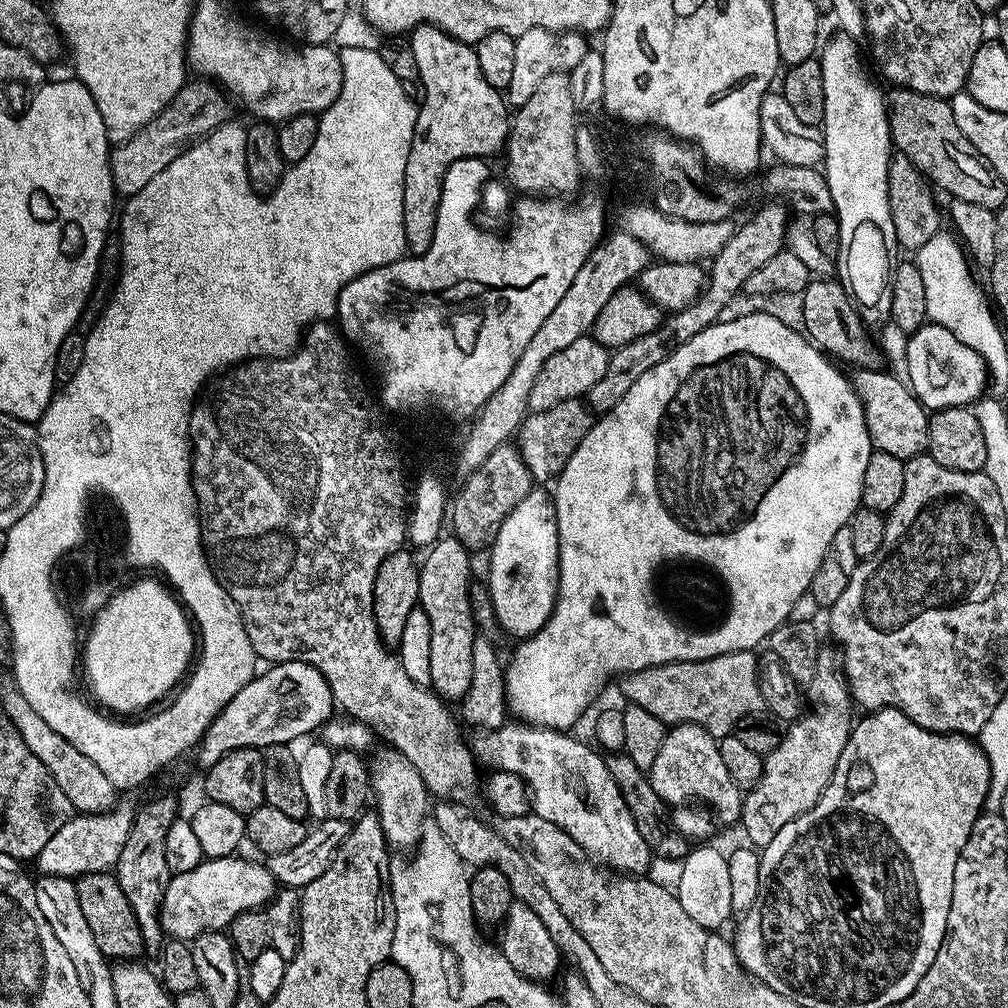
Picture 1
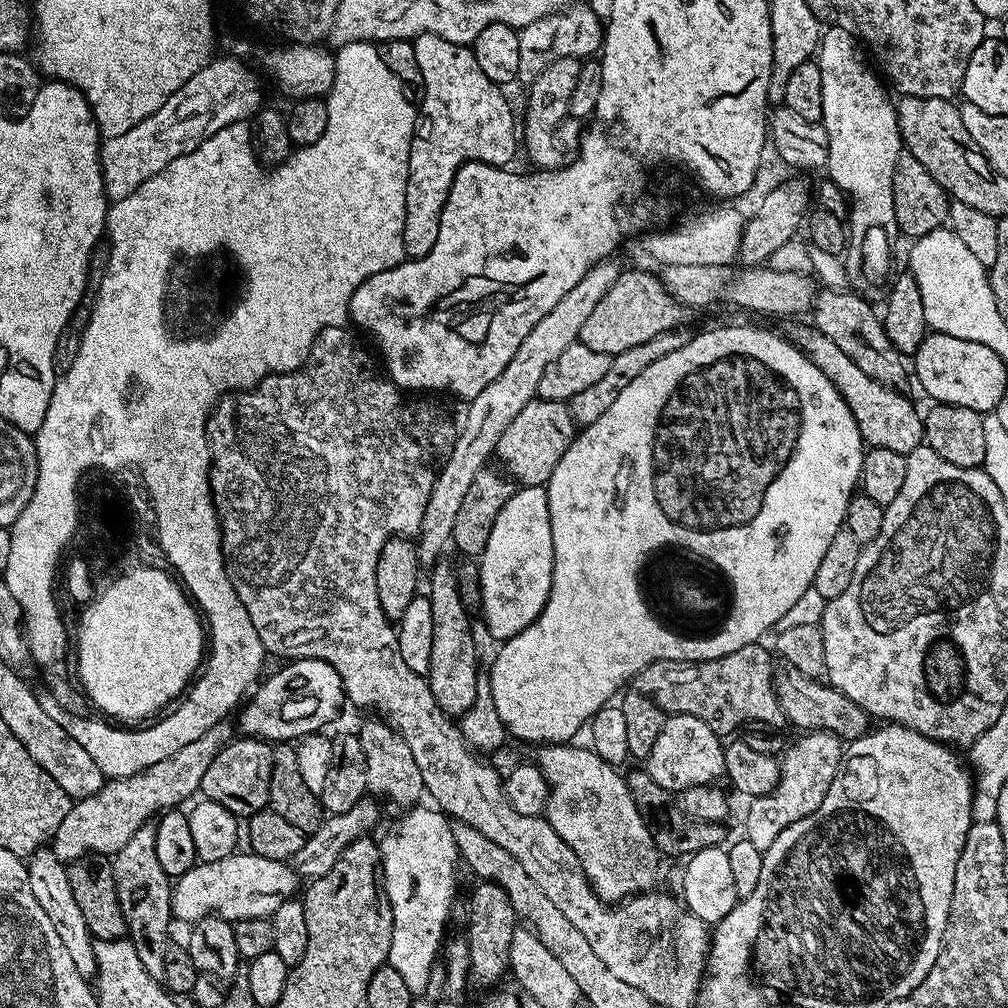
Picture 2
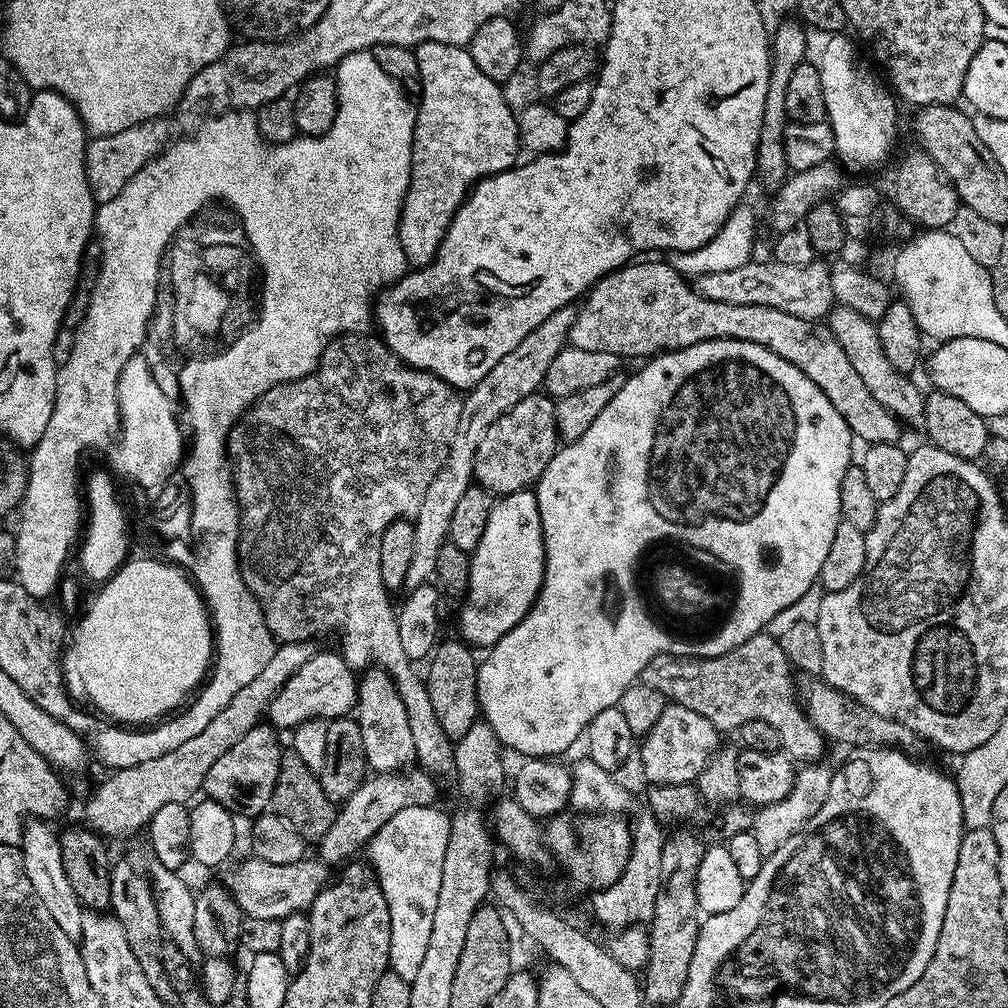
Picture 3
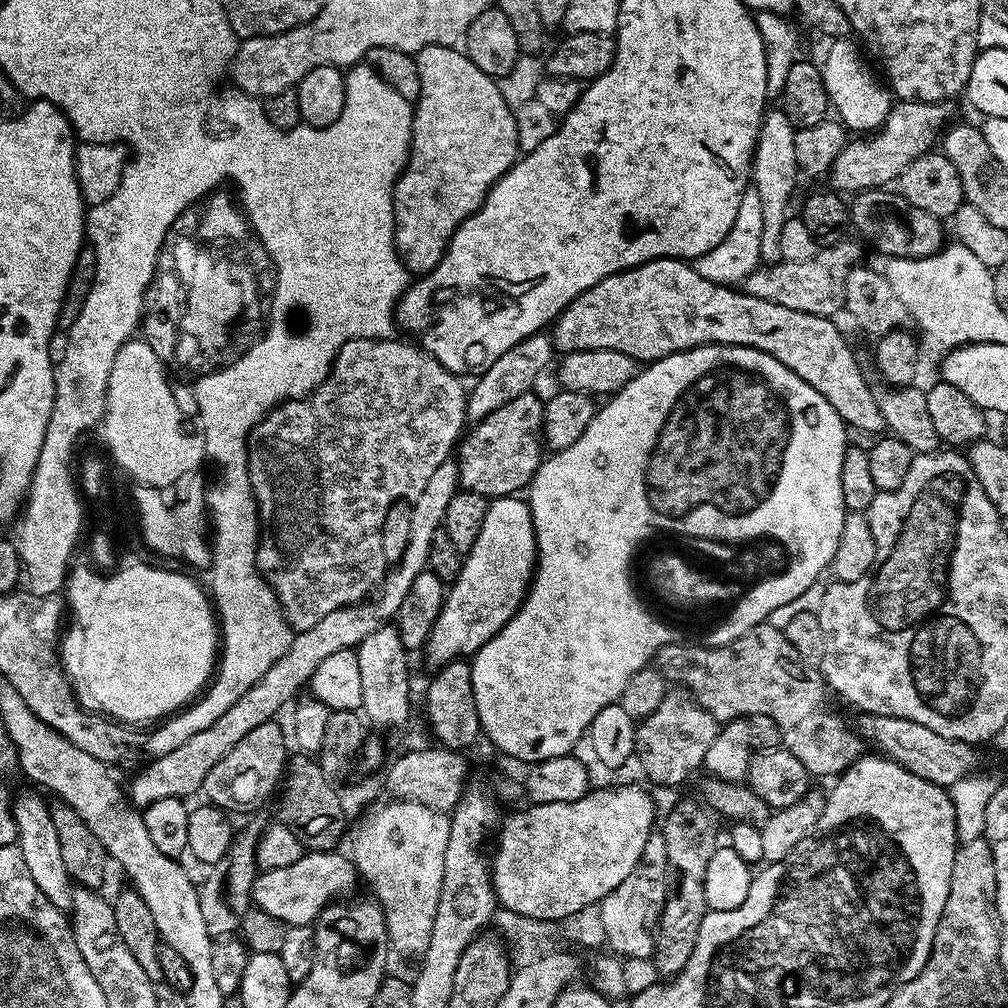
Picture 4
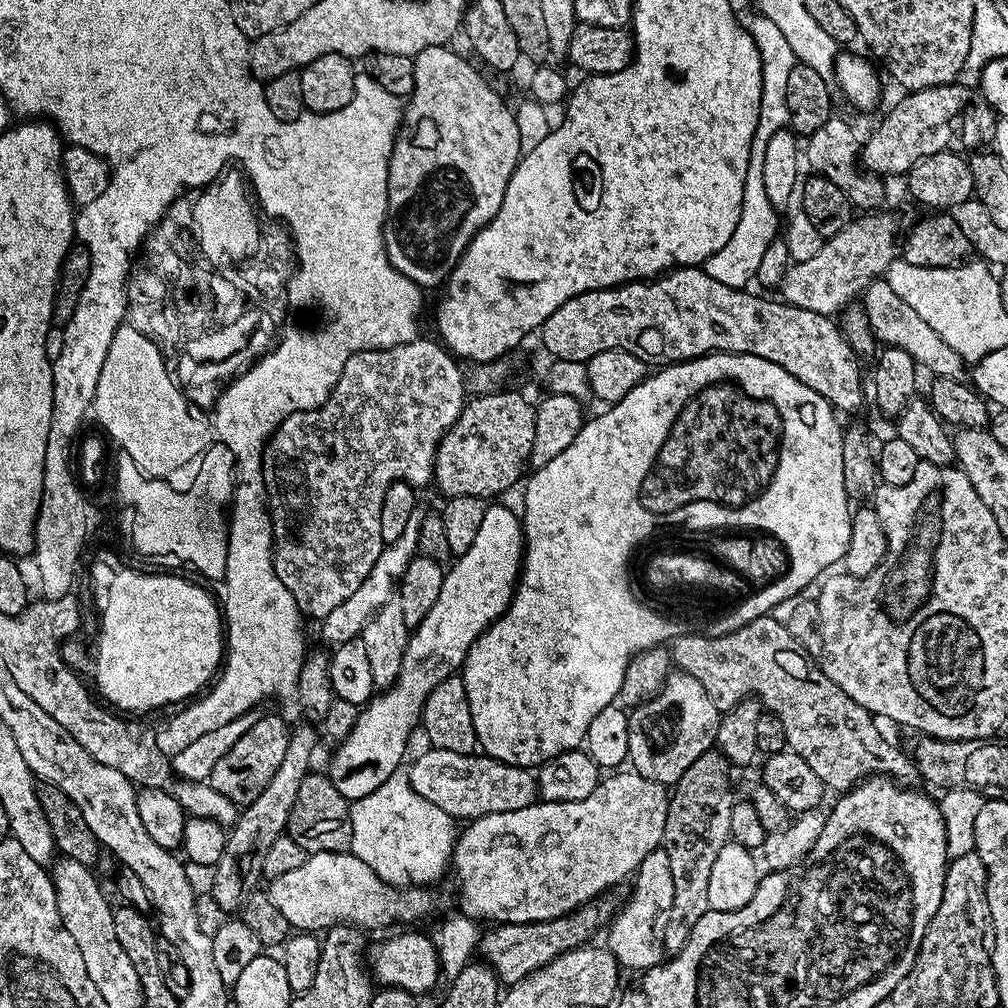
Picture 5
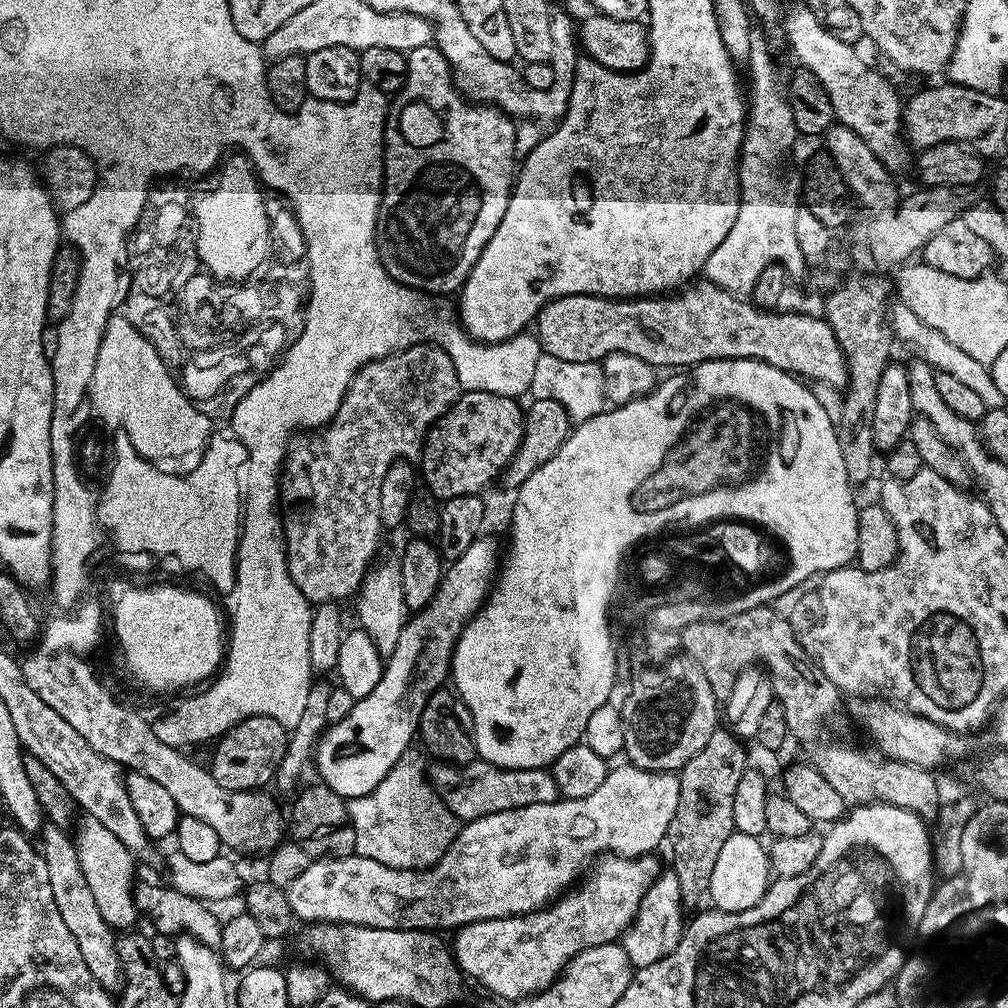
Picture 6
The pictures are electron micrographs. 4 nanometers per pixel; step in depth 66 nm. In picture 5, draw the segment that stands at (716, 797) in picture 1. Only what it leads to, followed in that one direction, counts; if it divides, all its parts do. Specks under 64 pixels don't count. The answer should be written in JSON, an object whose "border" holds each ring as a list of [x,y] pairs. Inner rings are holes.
{"border":[[[679,670],[673,671],[653,700],[642,702],[628,712],[628,760],[631,767],[655,784],[675,786],[678,778],[682,778],[682,774],[702,758],[702,754],[713,751],[721,715],[710,694],[702,690],[698,678]]]}

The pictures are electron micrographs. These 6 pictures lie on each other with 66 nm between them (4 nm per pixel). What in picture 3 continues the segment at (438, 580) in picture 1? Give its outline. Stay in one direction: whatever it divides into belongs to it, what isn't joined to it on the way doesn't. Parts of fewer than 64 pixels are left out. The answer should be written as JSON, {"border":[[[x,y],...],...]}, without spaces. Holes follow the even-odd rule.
{"border":[[[448,640],[445,644],[443,641],[426,664],[430,703],[434,706],[434,714],[438,717],[442,730],[446,730],[446,734],[454,742],[460,740],[462,734],[466,734],[466,730],[470,730],[470,726],[481,715],[478,698],[478,656],[475,656],[477,653],[467,643],[456,640]]]}

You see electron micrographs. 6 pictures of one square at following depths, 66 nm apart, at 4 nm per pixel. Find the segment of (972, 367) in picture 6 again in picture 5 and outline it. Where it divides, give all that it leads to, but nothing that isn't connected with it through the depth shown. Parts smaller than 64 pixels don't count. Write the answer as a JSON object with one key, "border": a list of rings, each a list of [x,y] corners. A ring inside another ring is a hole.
{"border":[[[877,278],[864,289],[862,307],[870,328],[881,345],[906,350],[906,354],[910,354],[910,358],[914,358],[923,371],[925,368],[932,372],[933,377],[949,376],[959,380],[965,375],[966,361],[954,354],[954,350],[950,350],[950,346],[946,346],[946,342],[938,338],[938,333],[909,304],[902,302],[902,298],[894,294],[894,290],[890,290],[887,279]]]}

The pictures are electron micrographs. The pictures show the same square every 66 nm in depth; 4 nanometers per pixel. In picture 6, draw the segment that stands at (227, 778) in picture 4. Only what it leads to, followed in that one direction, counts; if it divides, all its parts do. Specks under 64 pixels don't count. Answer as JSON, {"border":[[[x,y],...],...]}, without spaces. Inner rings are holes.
{"border":[[[251,716],[235,724],[226,735],[215,741],[210,771],[214,782],[226,790],[254,792],[271,785],[286,754],[289,729],[269,716]]]}

